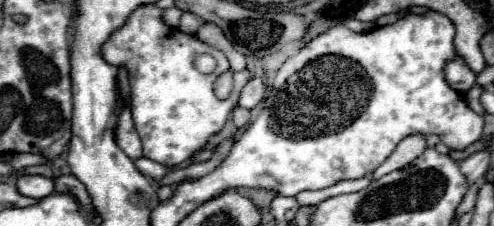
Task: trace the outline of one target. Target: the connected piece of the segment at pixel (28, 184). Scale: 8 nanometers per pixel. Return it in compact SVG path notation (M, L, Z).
M24 175L18 179L16 187L22 195L26 197L34 197L34 199L42 199L54 193L54 177L44 177L44 175Z

